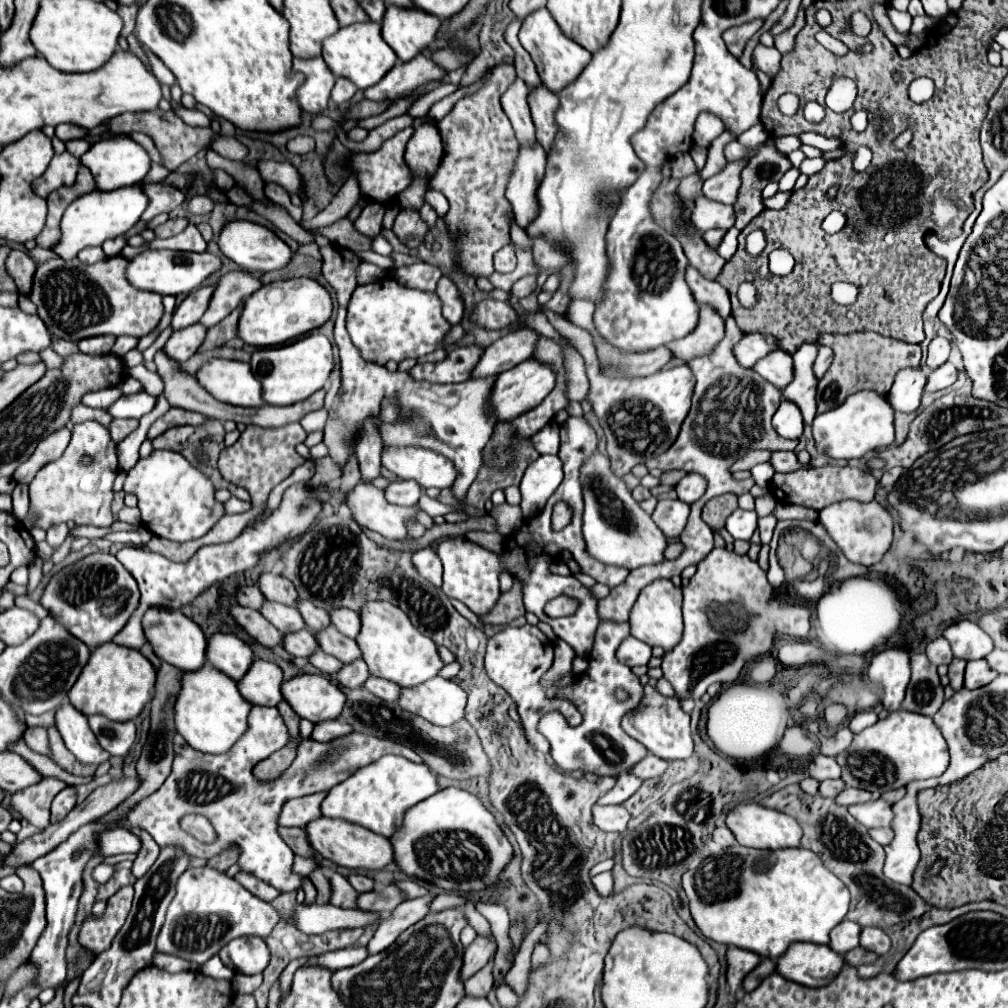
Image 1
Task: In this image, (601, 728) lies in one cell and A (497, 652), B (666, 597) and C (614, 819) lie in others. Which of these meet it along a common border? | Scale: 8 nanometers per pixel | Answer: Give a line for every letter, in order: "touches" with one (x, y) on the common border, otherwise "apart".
A: touches (539, 720)
B: touches (629, 627)
C: apart

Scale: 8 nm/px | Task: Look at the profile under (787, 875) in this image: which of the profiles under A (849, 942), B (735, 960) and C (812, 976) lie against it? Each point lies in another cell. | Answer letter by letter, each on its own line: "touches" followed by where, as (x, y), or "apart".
A: touches (833, 928)
B: touches (745, 949)
C: touches (799, 942)

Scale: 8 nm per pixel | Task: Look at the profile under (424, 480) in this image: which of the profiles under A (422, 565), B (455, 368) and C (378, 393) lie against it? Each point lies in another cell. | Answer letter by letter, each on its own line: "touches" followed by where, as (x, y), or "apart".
A: apart
B: apart
C: touches (431, 451)

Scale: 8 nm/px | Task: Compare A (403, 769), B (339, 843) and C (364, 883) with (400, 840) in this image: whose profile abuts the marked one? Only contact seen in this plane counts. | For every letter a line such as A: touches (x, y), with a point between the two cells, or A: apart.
A: touches (411, 807)
B: touches (393, 850)
C: apart

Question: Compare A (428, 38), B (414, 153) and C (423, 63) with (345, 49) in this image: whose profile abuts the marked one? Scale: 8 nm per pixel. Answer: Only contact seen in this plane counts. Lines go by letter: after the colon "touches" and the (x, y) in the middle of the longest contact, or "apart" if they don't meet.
A: touches (387, 43)
B: apart
C: touches (382, 77)

